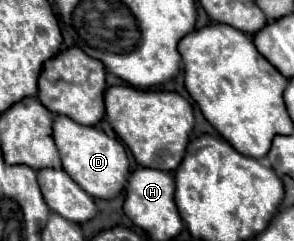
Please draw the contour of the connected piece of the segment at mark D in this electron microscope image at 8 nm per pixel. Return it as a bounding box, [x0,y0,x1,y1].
[54,116,128,198]

